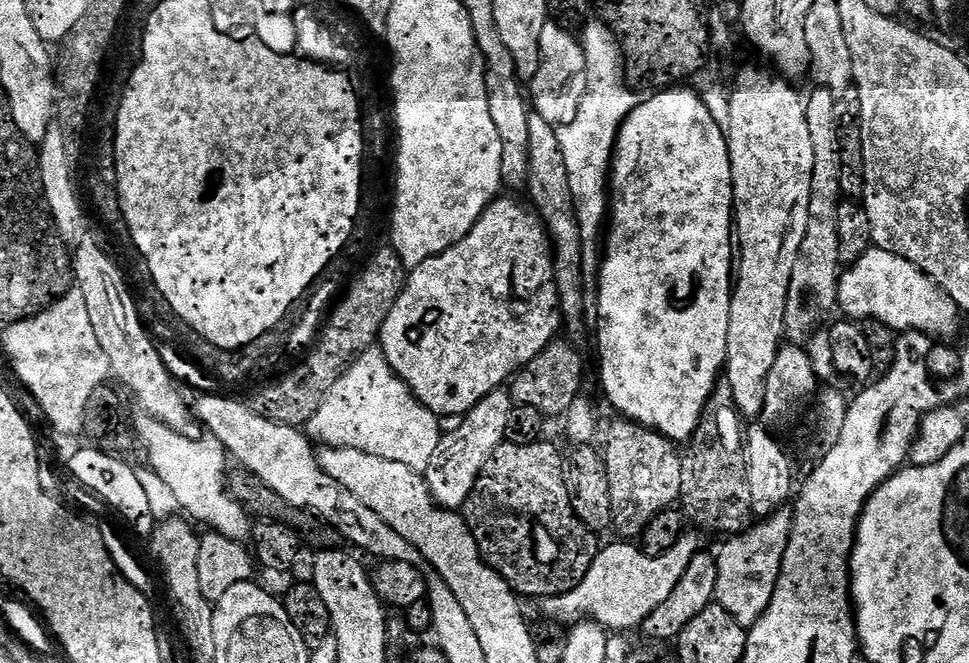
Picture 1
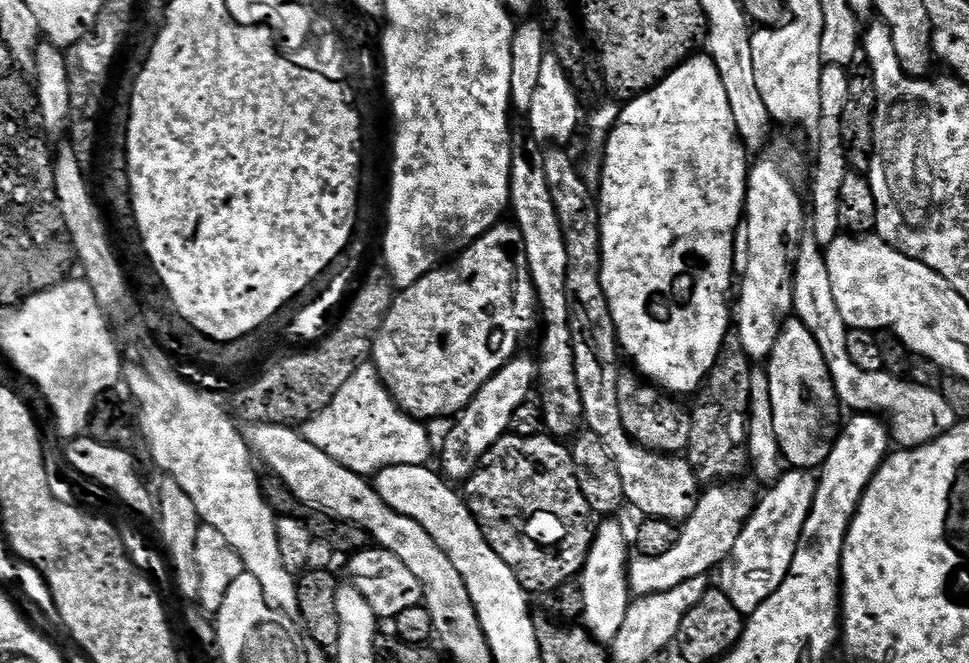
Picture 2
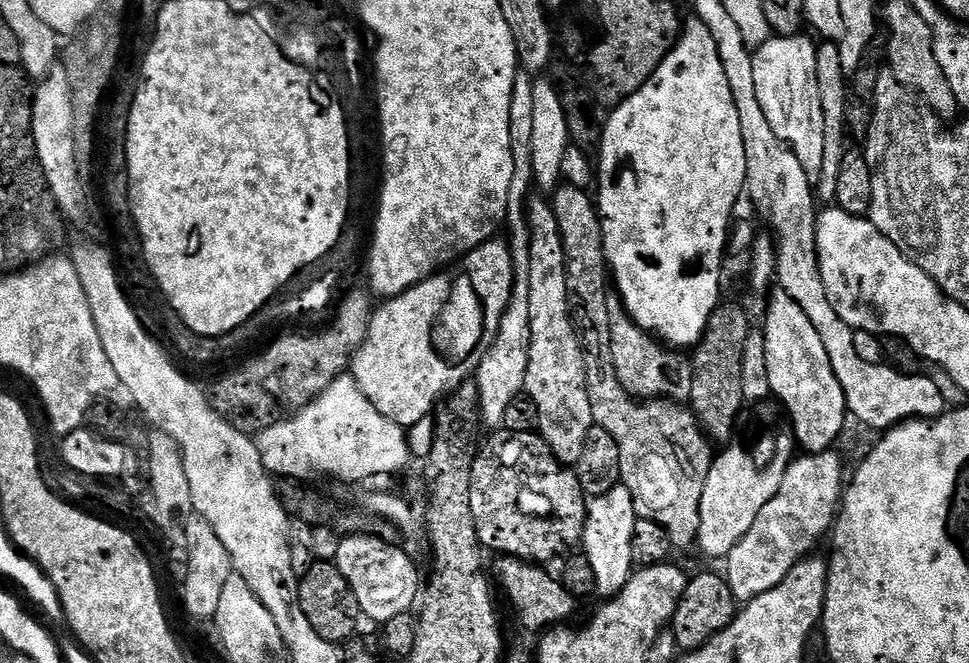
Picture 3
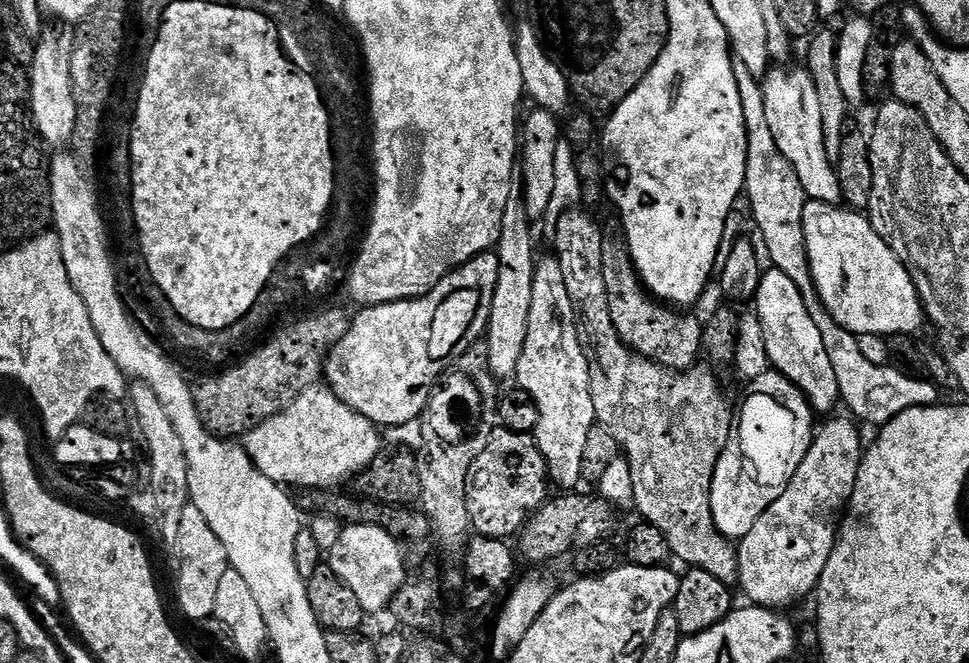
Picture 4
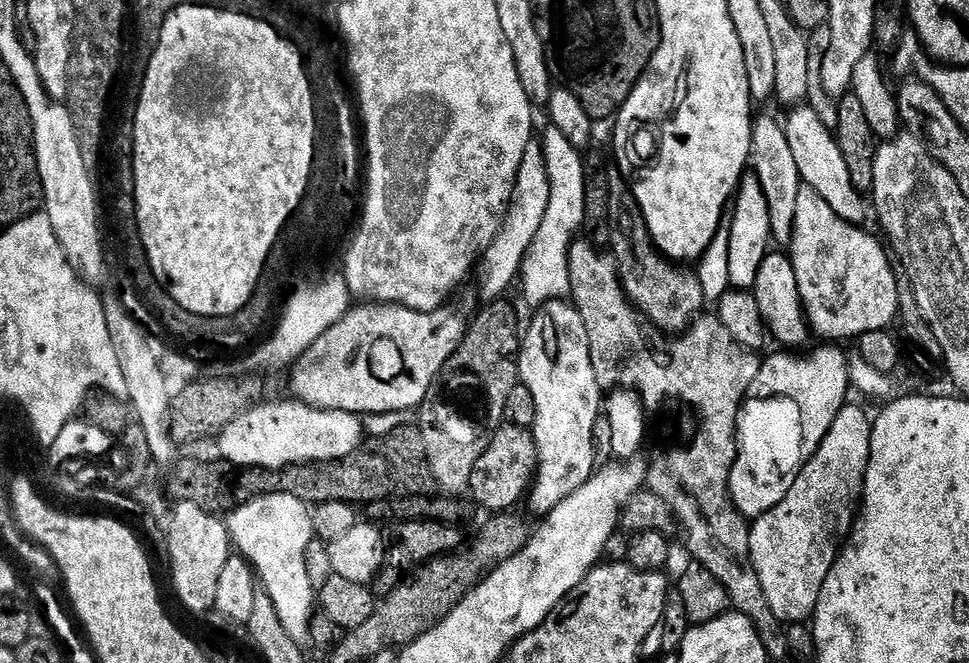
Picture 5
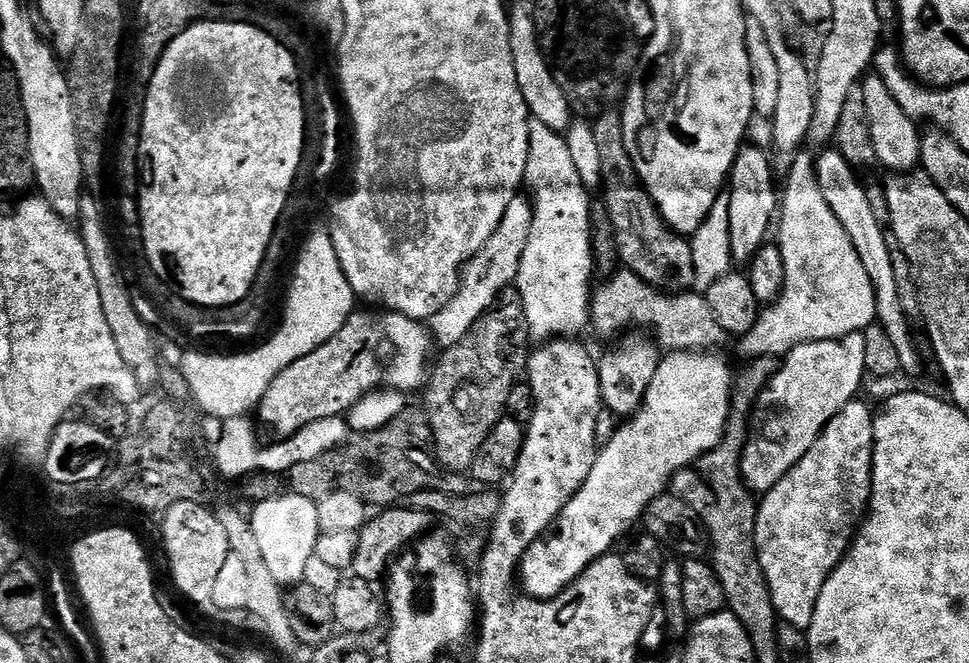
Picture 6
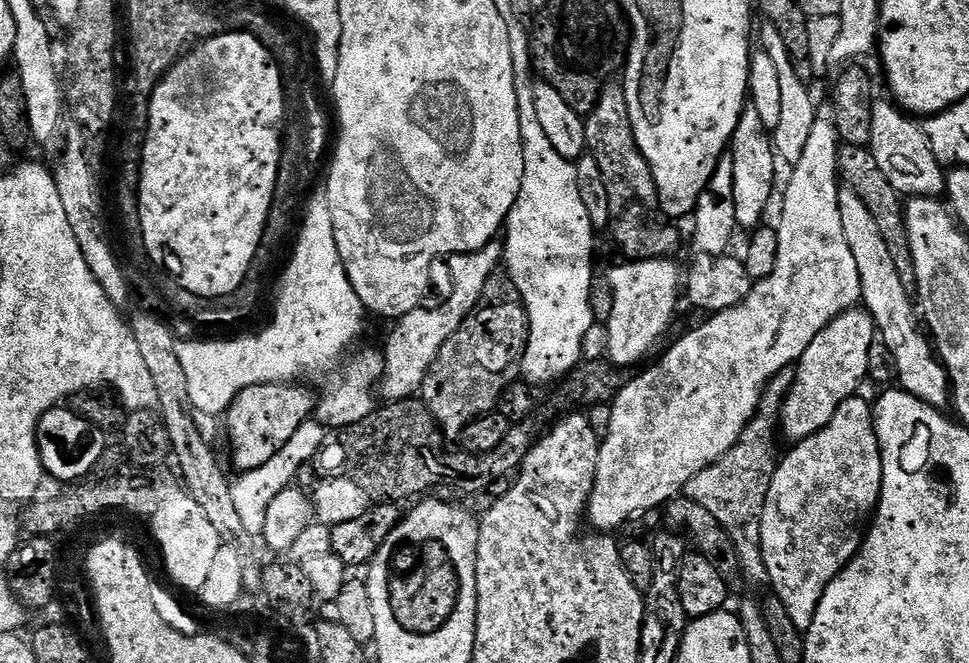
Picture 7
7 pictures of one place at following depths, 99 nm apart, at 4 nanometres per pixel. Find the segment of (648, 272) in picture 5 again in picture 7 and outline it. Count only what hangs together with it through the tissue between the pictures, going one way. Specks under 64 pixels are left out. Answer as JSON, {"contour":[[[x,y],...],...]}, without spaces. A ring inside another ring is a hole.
{"contour":[[[609,82],[604,85],[594,110],[585,119],[584,129],[587,151],[594,162],[598,162],[598,170],[602,170],[602,179],[606,182],[606,194],[610,194],[608,228],[613,238],[636,258],[654,260],[671,257],[672,251],[680,244],[680,232],[674,225],[664,224],[665,209],[656,189],[654,174],[642,150],[638,150],[623,83]]]}

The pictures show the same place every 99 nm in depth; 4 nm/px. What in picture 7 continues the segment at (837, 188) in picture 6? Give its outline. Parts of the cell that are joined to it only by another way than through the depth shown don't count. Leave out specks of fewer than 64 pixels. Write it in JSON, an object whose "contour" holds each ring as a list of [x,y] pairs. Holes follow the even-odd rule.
{"contour":[[[850,186],[841,187],[838,206],[842,214],[842,230],[846,233],[846,243],[854,253],[858,278],[862,278],[863,307],[872,315],[872,321],[876,323],[878,334],[884,339],[886,346],[890,346],[894,362],[898,362],[899,387],[932,408],[947,409],[950,404],[948,373],[944,371],[944,365],[940,363],[929,337],[922,331],[913,297],[906,286],[902,286],[898,266],[894,266],[894,258],[890,258],[886,238],[882,238],[874,223],[874,214],[866,210],[866,202],[862,202],[862,198],[858,198],[858,194]]]}

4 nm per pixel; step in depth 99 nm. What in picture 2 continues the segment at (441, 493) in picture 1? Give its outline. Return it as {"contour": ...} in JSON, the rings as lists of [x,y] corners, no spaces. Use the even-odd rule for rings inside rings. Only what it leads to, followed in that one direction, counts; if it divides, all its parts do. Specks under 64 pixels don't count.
{"contour":[[[518,354],[498,372],[492,375],[478,390],[475,398],[468,403],[467,407],[459,413],[452,433],[440,453],[442,459],[441,469],[447,479],[457,482],[467,481],[473,470],[480,464],[481,458],[494,445],[507,435],[510,419],[513,417],[518,406],[529,401],[531,390],[533,393],[538,376],[538,366],[535,359]]]}

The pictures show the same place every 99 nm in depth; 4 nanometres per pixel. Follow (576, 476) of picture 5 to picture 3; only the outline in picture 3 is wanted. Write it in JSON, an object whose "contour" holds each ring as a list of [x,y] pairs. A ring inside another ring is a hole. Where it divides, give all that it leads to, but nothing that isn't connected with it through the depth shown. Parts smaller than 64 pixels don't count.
{"contour":[[[540,194],[533,195],[527,203],[527,217],[530,232],[531,339],[524,392],[534,398],[534,406],[538,406],[539,435],[544,437],[561,464],[575,466],[582,456],[586,436],[593,423],[584,355],[580,339],[576,336],[574,312],[568,294],[568,259],[551,199]]]}

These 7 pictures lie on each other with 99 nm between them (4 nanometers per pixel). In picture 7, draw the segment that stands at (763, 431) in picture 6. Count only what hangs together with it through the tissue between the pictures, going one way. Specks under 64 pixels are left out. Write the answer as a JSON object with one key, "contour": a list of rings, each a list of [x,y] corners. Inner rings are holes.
{"contour":[[[857,306],[844,312],[834,322],[830,322],[810,342],[804,357],[798,362],[794,372],[792,389],[784,399],[784,406],[778,417],[778,428],[788,442],[799,442],[810,438],[822,426],[834,418],[838,406],[861,391],[860,383],[865,383],[870,358],[870,342],[878,335],[872,315],[863,307]]]}

